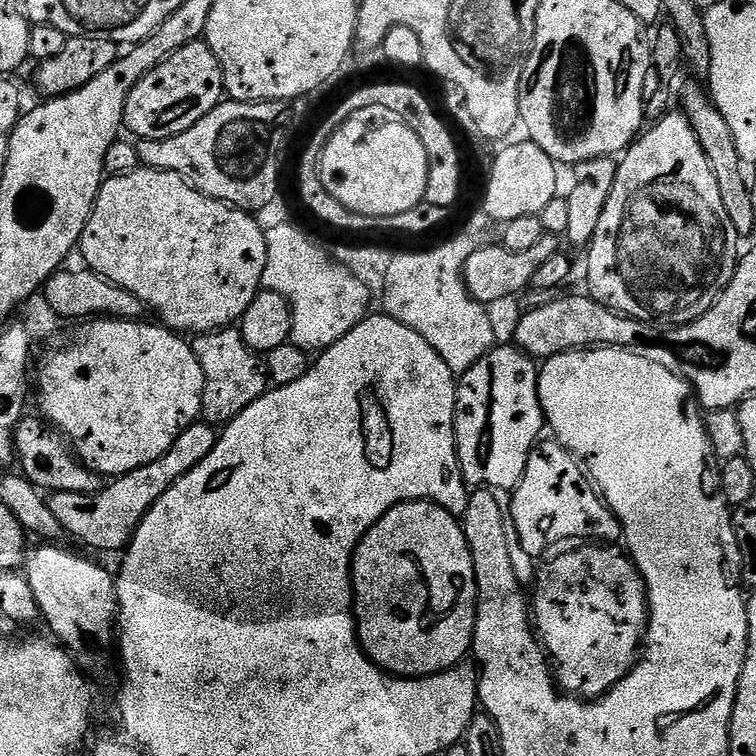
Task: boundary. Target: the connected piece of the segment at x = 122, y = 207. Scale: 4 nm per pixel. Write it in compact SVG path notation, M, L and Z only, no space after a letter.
M143 166L134 172L127 172L124 176L108 176L96 199L94 210L86 222L86 230L82 234L78 245L79 255L84 255L84 260L91 271L98 273L102 278L122 286L122 290L130 290L134 298L144 303L145 309L157 312L159 323L163 327L172 329L177 334L199 334L201 332L217 332L220 328L235 325L246 314L250 302L254 302L257 292L261 291L266 270L266 238L265 229L255 220L255 215L249 214L243 208L233 208L222 200L215 200L212 196L202 194L192 187L188 181L173 172L159 172L157 168Z

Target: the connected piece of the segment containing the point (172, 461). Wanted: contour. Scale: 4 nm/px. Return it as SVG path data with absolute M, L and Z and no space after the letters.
M207 422L186 426L174 446L162 454L162 458L146 466L138 466L138 470L130 470L124 476L115 477L95 492L51 493L48 500L50 511L58 522L62 522L65 533L81 540L86 547L97 548L100 552L123 553L154 502L158 502L162 494L166 494L166 490L178 482L178 478L190 474L190 470L194 470L194 466L198 466L198 462L202 462L210 450L214 450L217 435L217 429Z

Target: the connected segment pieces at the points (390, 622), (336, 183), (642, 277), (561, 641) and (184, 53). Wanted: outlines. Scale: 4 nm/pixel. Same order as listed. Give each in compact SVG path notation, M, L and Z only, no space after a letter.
M429 500L395 504L364 535L352 555L352 599L357 640L377 668L398 678L433 676L461 663L469 655L476 628L477 595L474 562L463 523Z
M353 118L345 122L336 133L328 139L326 146L320 155L320 177L322 178L322 186L326 186L326 190L330 190L330 194L334 194L334 198L338 198L338 202L342 202L342 206L346 206L351 212L358 214L366 214L367 216L393 216L394 214L406 214L406 210L419 206L426 194L426 182L428 181L428 159L426 158L426 150L422 146L422 138L418 138L415 130L403 122L392 122L396 124L380 124L375 128L372 124L360 120L364 118Z
M675 111L665 112L663 117L651 125L652 129L649 127L633 143L632 147L623 153L622 159L616 165L616 177L614 186L610 190L610 198L606 198L606 210L602 210L598 230L594 234L592 243L586 249L586 255L588 255L587 295L602 306L622 313L623 316L655 322L661 326L689 324L691 320L696 320L702 314L706 314L706 310L710 310L710 306L720 296L720 291L730 282L738 263L738 251L736 252L738 233L736 227L730 222L730 214L726 214L726 206L722 206L722 194L718 194L718 178L714 178L714 170L702 150L696 132L692 129L692 123L684 117L683 111Z
M611 544L589 548L588 551L576 552L575 555L565 556L553 565L554 570L541 579L541 590L530 592L530 619L534 625L535 635L550 657L551 667L554 669L554 679L561 689L569 696L594 700L607 694L622 678L626 678L637 662L642 652L642 645L648 635L648 587L644 585L642 574L636 569L636 564L623 547Z
M206 42L182 46L178 54L150 70L150 74L143 76L138 86L130 90L130 98L126 98L124 128L140 140L165 140L174 134L182 134L182 130L190 130L194 122L206 118L225 96L224 75L210 46Z

